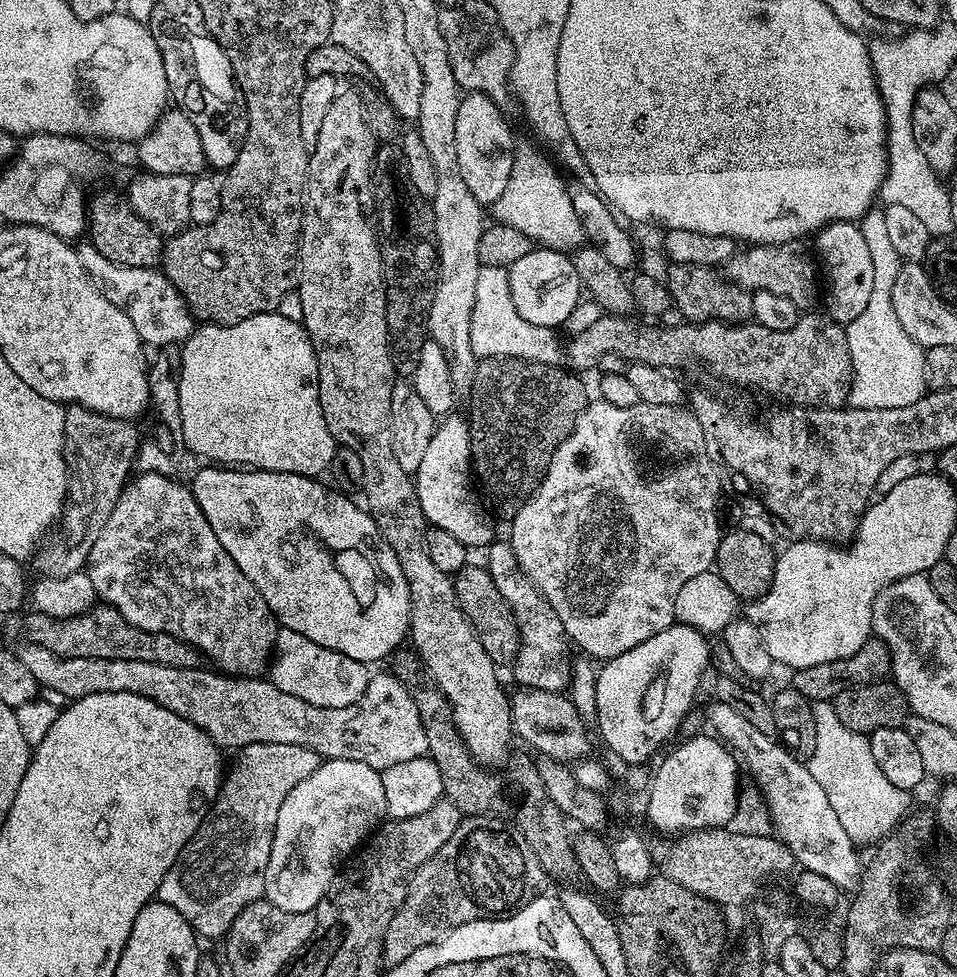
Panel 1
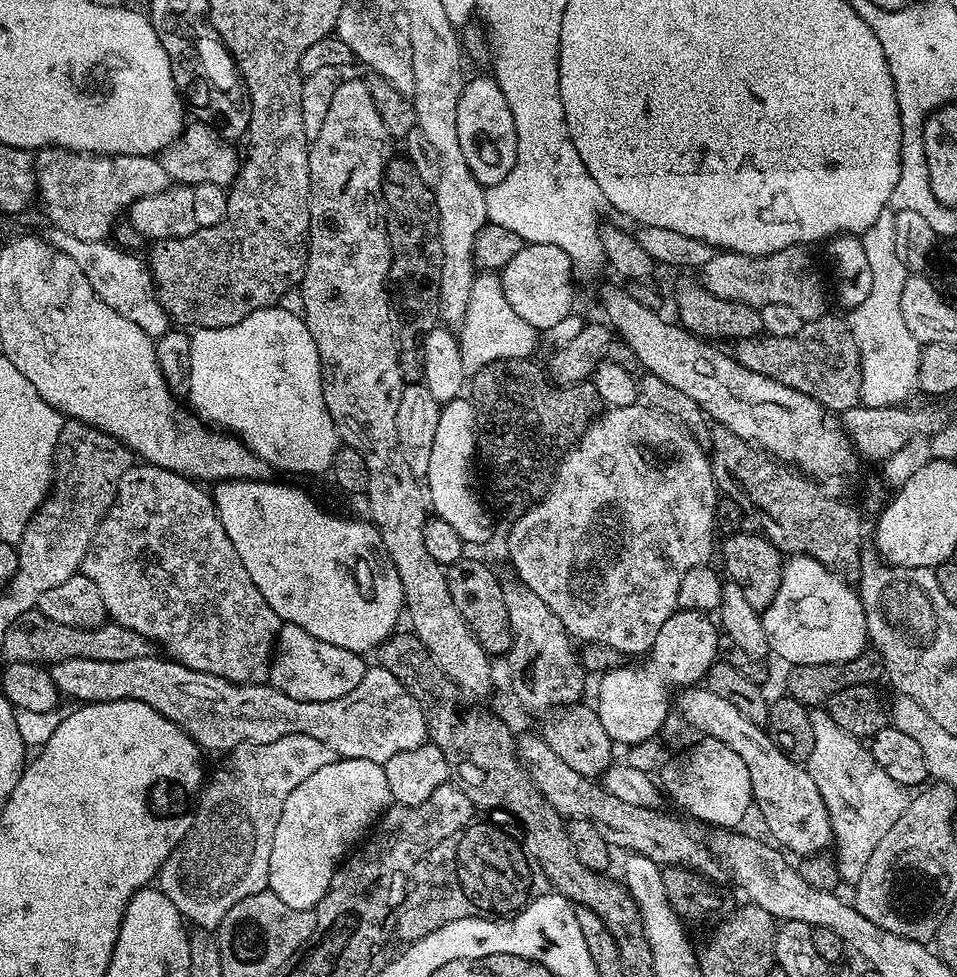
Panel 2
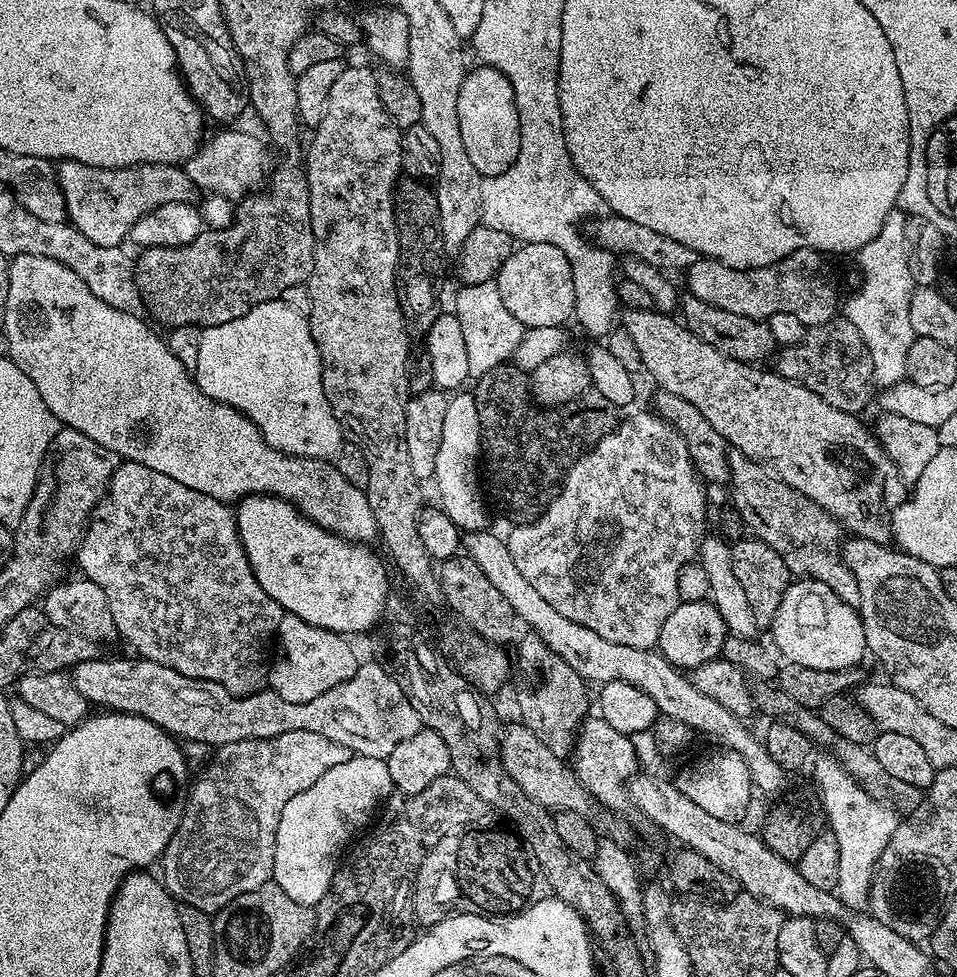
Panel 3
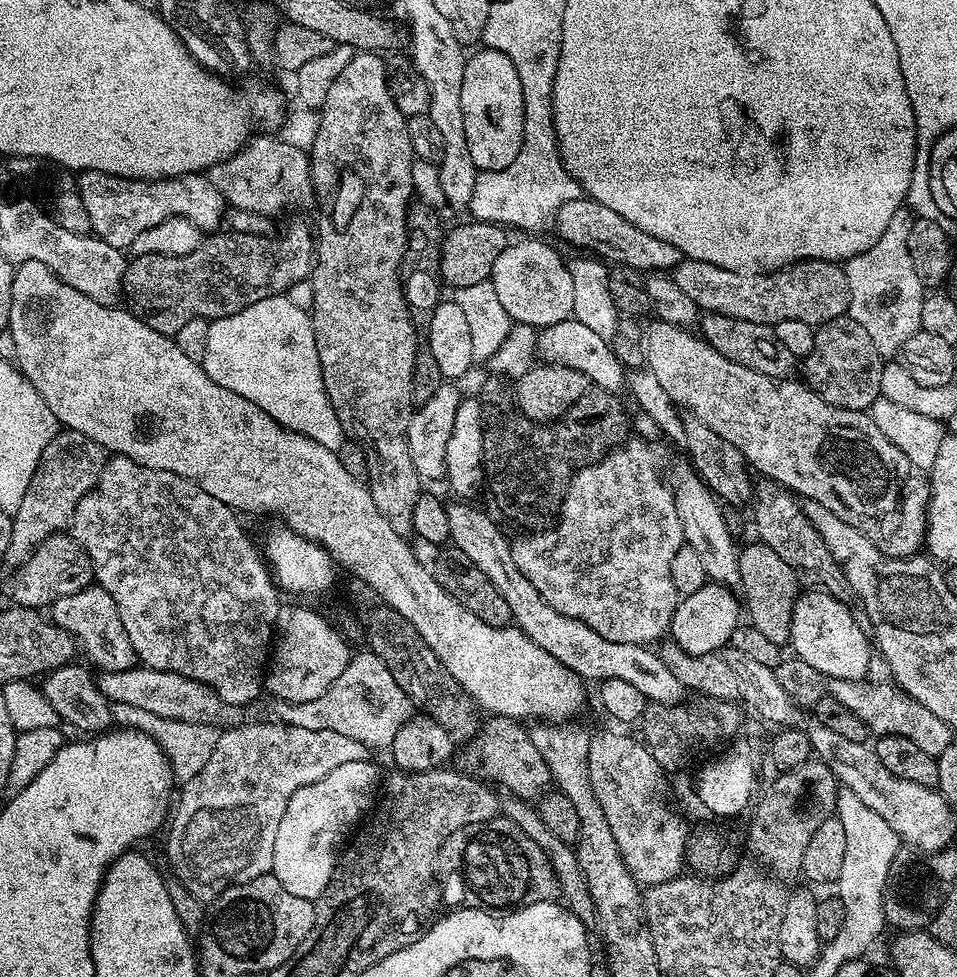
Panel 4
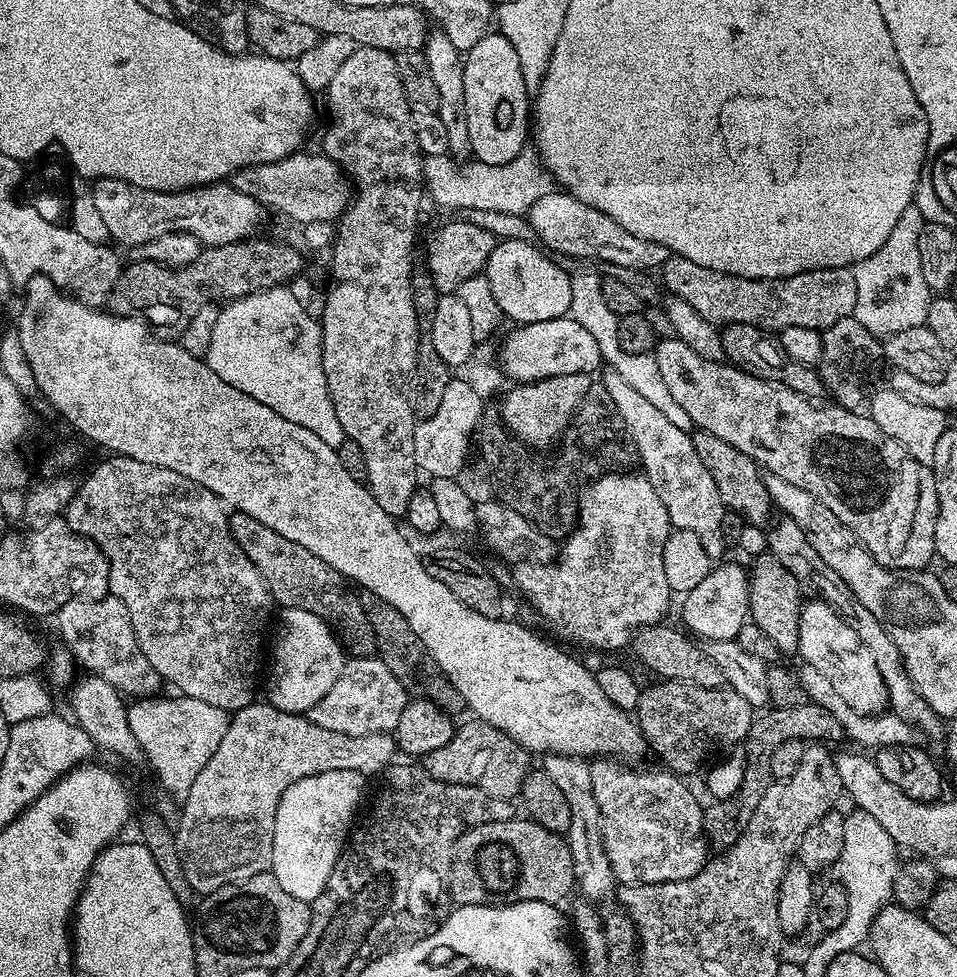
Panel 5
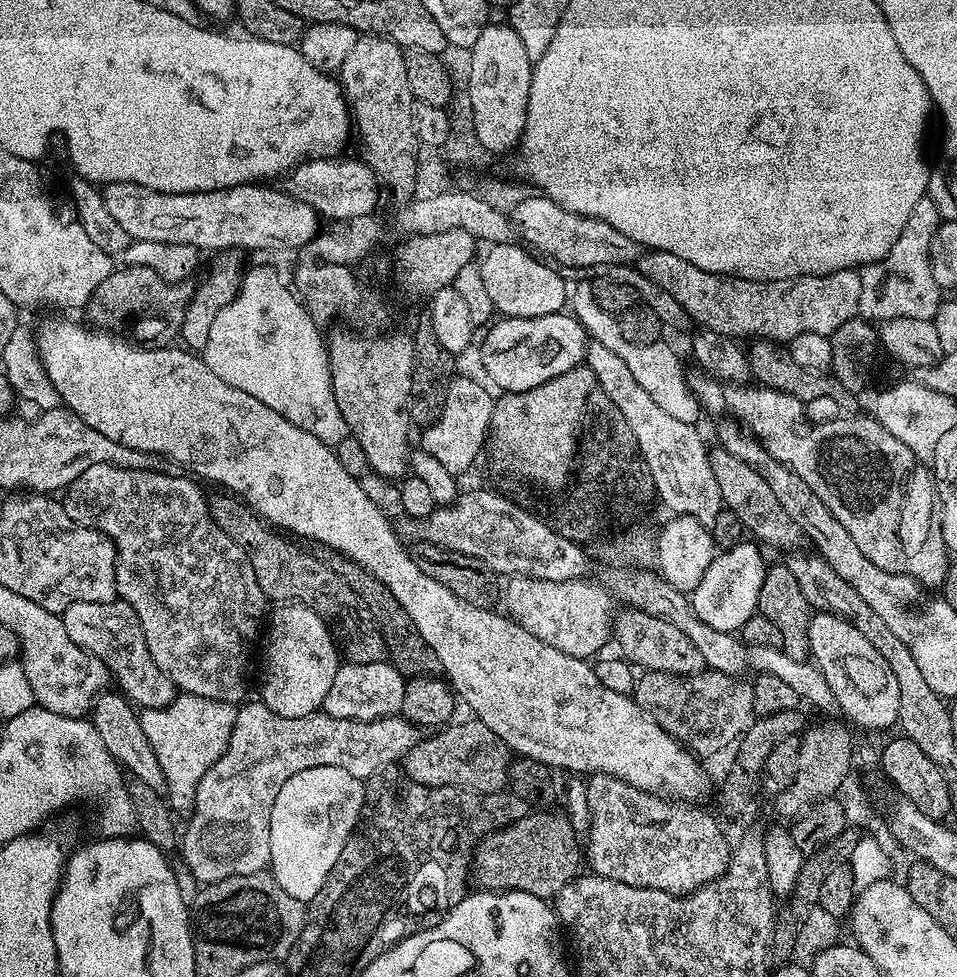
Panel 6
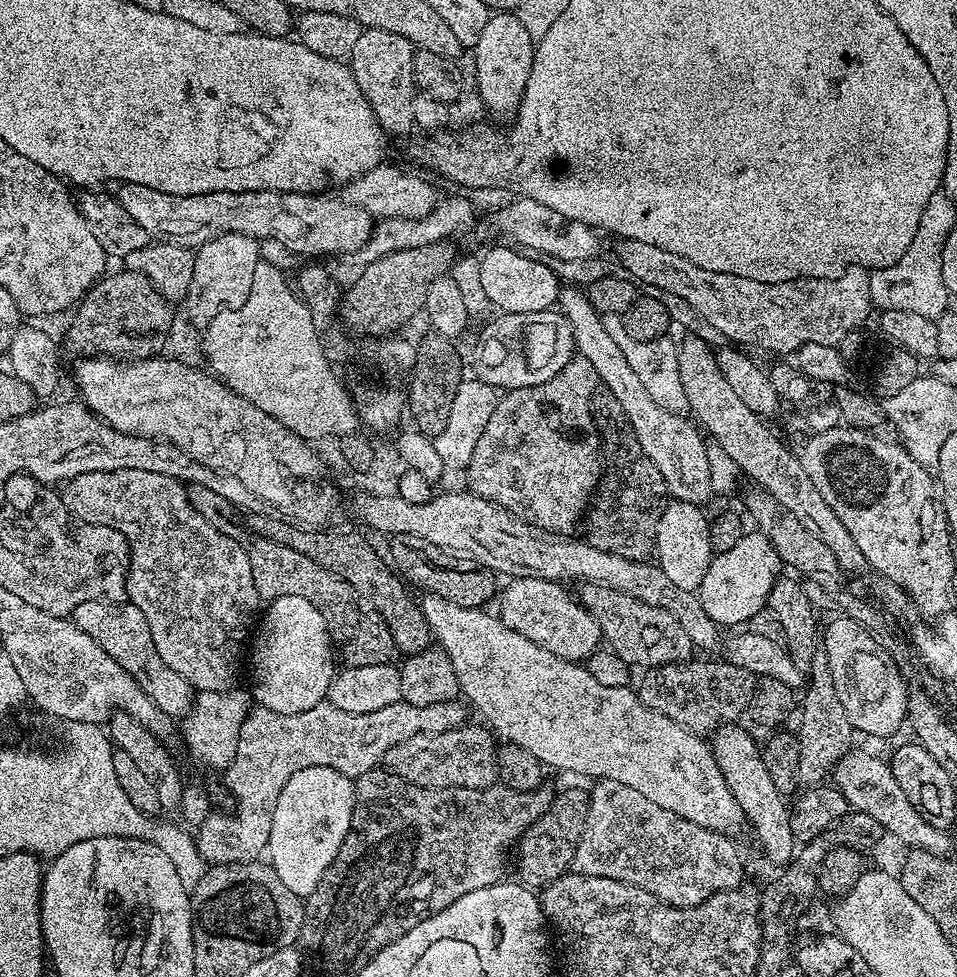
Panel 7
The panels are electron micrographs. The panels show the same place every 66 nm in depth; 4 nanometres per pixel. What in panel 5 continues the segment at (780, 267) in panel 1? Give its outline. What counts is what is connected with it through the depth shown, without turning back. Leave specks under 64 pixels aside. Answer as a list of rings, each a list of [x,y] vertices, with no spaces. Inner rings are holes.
[[[669,255],[662,269],[664,284],[671,295],[690,302],[706,322],[717,326],[745,324],[779,334],[783,328],[806,326],[823,330],[852,315],[858,298],[851,268],[823,268],[777,280],[738,278],[729,272],[710,270],[690,262],[690,258]]]

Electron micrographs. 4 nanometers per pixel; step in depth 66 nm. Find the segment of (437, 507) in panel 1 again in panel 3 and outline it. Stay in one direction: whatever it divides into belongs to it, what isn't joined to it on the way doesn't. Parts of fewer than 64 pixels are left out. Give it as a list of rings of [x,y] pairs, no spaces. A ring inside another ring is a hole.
[[[468,390],[457,391],[448,396],[446,418],[442,421],[442,440],[438,442],[438,458],[434,458],[434,485],[436,484],[436,492],[440,495],[439,507],[450,514],[454,526],[458,526],[464,534],[482,532],[489,527],[488,508],[480,497],[482,480],[478,475],[478,461],[481,456],[480,423],[475,395]]]

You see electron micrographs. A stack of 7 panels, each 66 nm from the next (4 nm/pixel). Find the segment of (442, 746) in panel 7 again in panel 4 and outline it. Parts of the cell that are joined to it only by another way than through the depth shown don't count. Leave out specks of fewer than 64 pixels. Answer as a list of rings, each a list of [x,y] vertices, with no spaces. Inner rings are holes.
[[[489,715],[487,719],[485,724],[483,721],[479,725],[476,735],[463,745],[464,753],[460,756],[459,767],[464,770],[480,768],[479,779],[492,786],[501,784],[509,788],[512,791],[509,793],[517,800],[532,802],[543,796],[549,791],[552,775],[542,754],[538,754],[538,746],[534,746],[531,731],[521,721],[508,716]]]

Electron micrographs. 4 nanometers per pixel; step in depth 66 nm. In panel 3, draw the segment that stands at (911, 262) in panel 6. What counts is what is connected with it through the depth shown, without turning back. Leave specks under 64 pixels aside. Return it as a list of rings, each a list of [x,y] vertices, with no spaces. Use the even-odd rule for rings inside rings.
[[[900,210],[886,214],[882,230],[878,230],[878,234],[860,248],[860,276],[864,281],[849,300],[847,297],[842,308],[846,319],[858,326],[858,334],[862,334],[866,350],[870,350],[870,358],[874,362],[874,381],[880,386],[896,384],[907,377],[908,351],[917,337],[910,326],[910,298],[918,285],[908,261],[907,221],[908,216]]]

